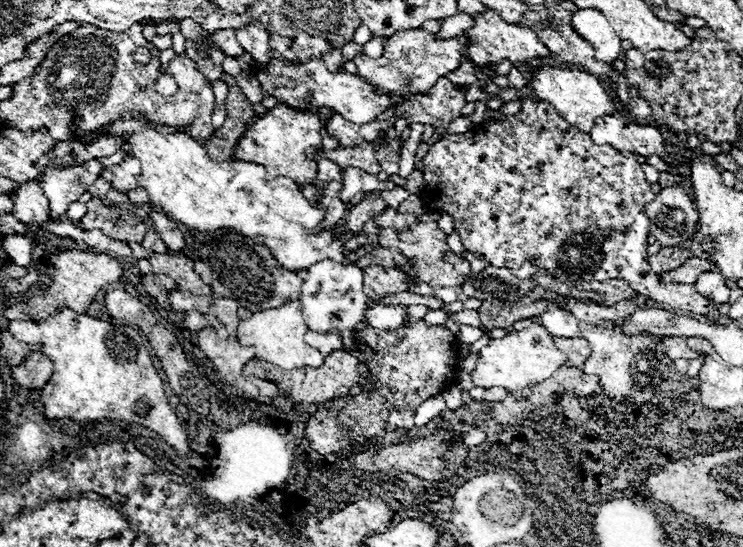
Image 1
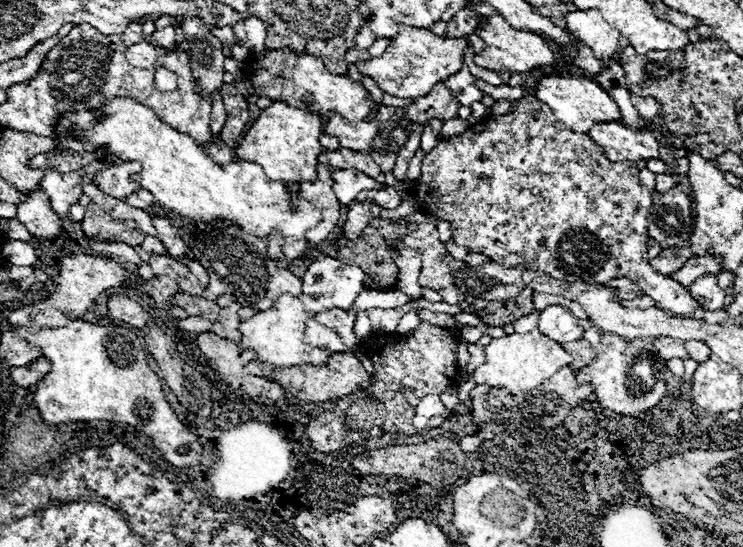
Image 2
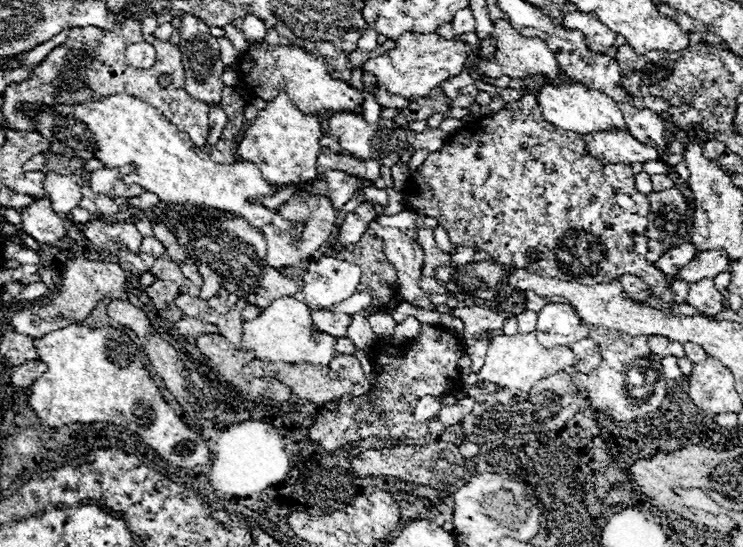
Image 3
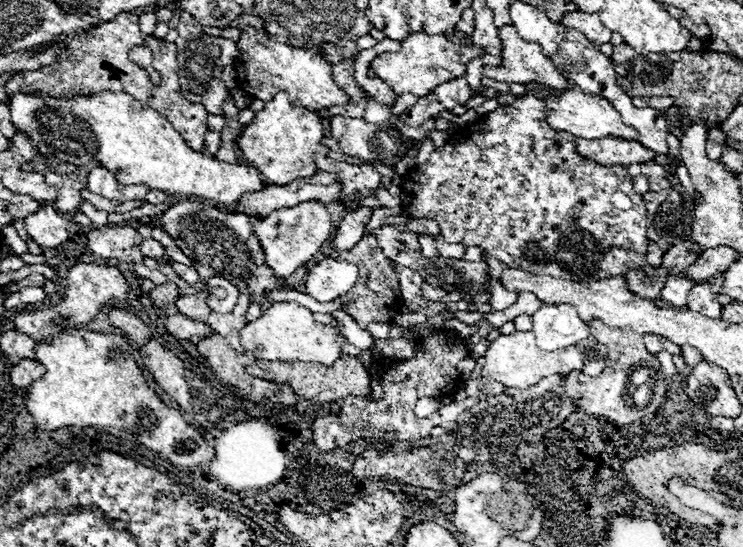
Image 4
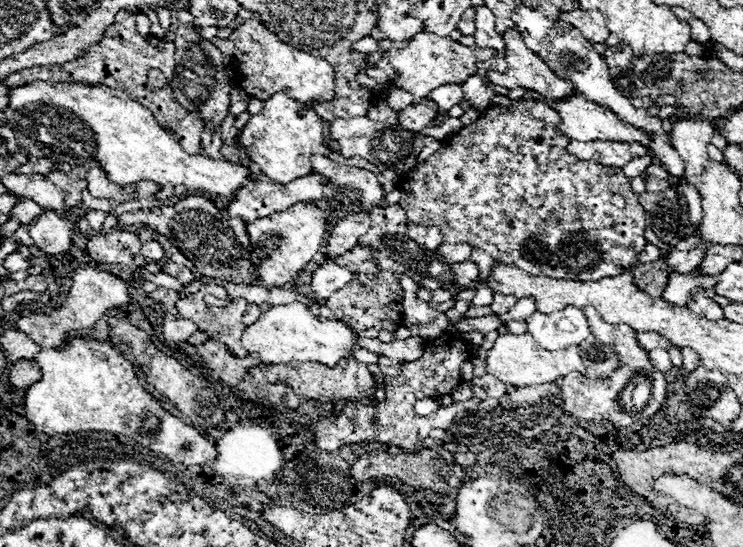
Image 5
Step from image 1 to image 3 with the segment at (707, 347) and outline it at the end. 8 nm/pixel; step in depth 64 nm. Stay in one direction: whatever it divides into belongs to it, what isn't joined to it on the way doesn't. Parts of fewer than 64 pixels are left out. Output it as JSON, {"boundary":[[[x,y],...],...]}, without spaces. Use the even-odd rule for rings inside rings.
{"boundary":[[[688,342],[688,344],[684,344],[684,352],[686,352],[686,358],[688,358],[688,360],[692,360],[692,364],[704,362],[704,360],[708,358],[706,350],[702,350],[702,348],[700,348],[698,344],[694,344],[694,342]]]}

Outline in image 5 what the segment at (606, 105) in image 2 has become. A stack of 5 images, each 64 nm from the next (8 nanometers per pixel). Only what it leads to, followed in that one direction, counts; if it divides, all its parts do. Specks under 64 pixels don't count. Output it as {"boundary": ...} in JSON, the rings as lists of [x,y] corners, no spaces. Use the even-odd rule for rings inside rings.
{"boundary":[[[574,92],[572,96],[564,98],[562,102],[556,102],[554,110],[560,114],[560,126],[558,132],[568,136],[570,140],[580,140],[580,142],[590,142],[590,140],[612,140],[612,142],[640,142],[646,144],[648,134],[642,130],[624,124],[610,108],[600,106],[596,102],[588,102],[582,94]]]}

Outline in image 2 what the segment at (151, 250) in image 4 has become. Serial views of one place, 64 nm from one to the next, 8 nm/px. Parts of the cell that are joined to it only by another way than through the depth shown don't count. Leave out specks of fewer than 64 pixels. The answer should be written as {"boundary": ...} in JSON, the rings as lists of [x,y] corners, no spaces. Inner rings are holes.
{"boundary":[[[146,236],[144,238],[144,242],[140,244],[146,252],[152,252],[152,254],[168,254],[168,250],[166,250],[166,246],[156,238],[156,236]]]}

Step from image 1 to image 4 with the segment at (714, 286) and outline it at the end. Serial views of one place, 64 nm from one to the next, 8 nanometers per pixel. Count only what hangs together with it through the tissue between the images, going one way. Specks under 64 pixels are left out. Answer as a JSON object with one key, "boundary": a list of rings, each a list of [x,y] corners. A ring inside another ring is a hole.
{"boundary":[[[698,282],[692,286],[690,294],[688,294],[688,308],[692,308],[694,312],[700,312],[708,318],[720,318],[722,314],[722,304],[716,300],[716,294],[710,288],[710,282]]]}

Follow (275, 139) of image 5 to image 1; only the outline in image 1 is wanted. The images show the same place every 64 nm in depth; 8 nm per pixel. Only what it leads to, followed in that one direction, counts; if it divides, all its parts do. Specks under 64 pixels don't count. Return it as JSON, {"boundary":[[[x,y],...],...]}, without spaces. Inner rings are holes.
{"boundary":[[[276,106],[268,110],[262,118],[258,118],[246,134],[240,138],[238,146],[234,148],[234,158],[244,160],[244,162],[254,162],[262,164],[268,172],[270,178],[276,176],[286,176],[298,186],[304,186],[308,182],[314,182],[318,166],[314,160],[306,158],[308,148],[322,148],[322,138],[320,138],[320,128],[322,122],[316,114],[312,112],[300,112],[288,106]]]}

